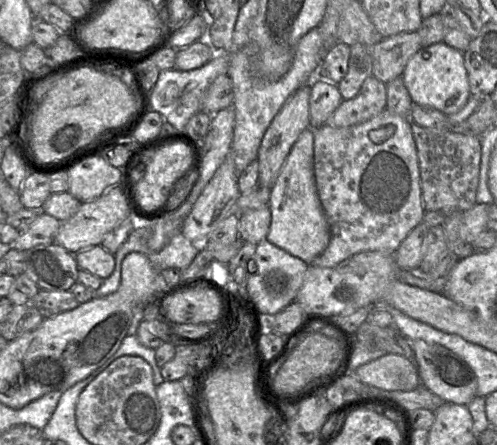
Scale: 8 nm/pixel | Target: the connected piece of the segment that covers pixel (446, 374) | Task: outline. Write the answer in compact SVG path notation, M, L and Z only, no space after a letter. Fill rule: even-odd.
M410 340L420 383L445 403L468 405L477 396L477 378L471 367L448 348L424 340Z

